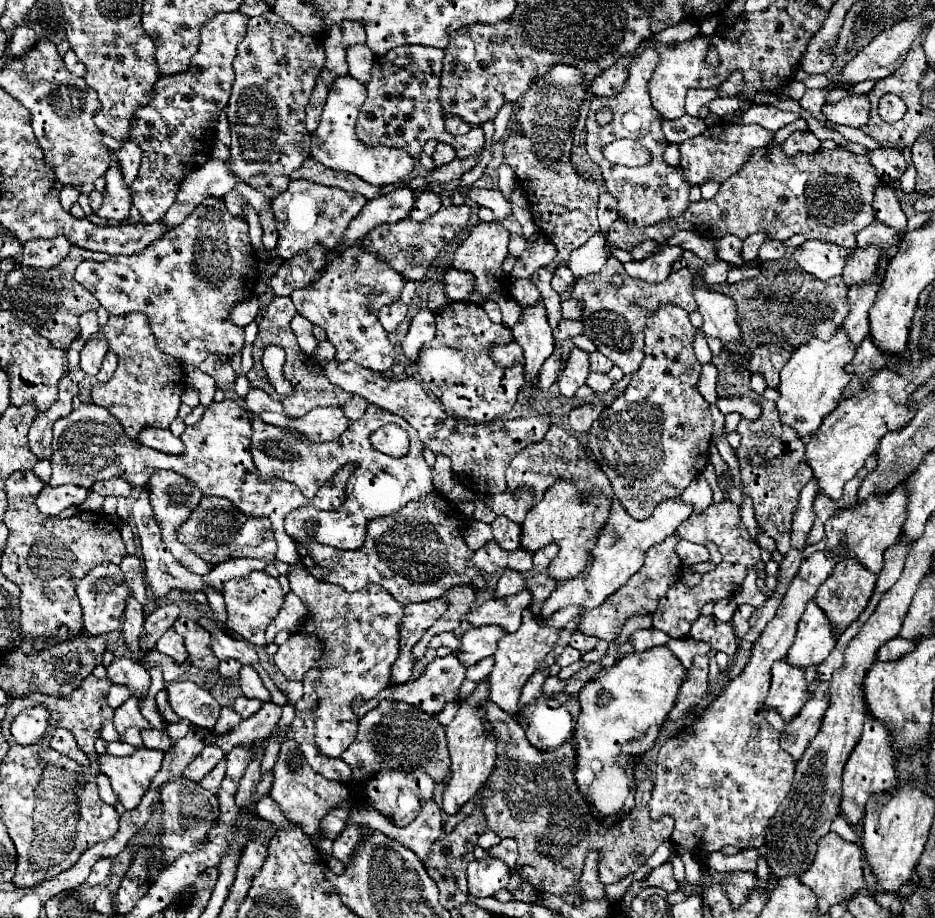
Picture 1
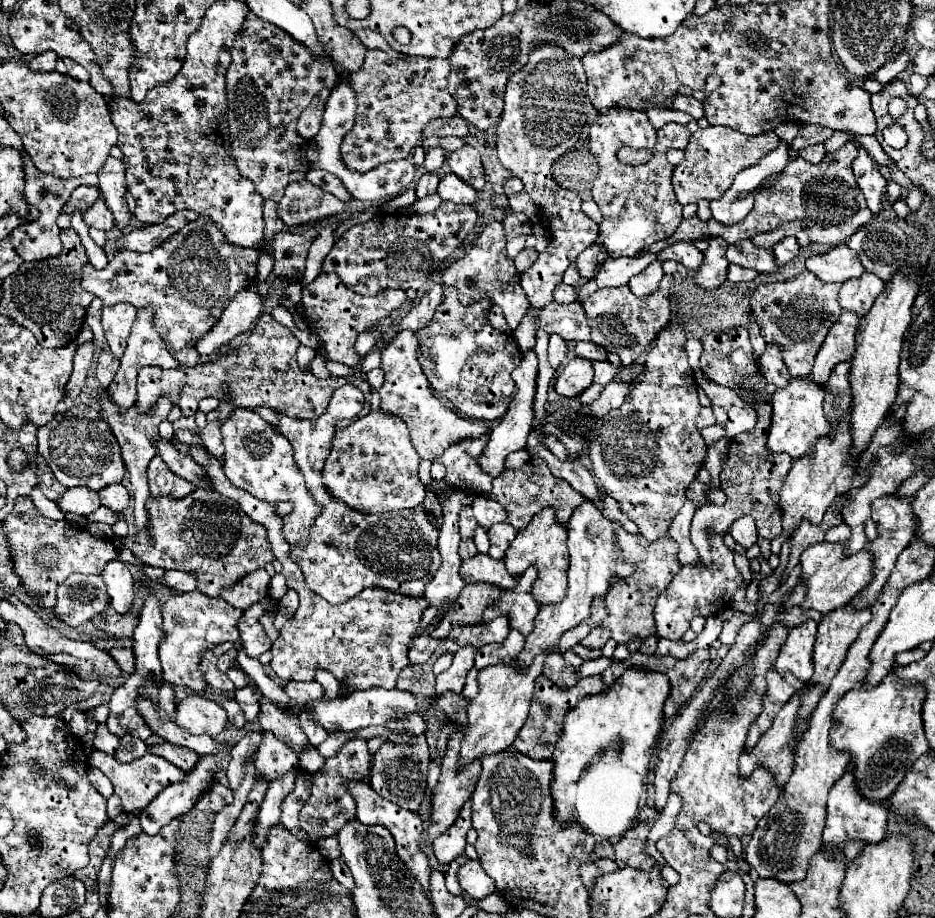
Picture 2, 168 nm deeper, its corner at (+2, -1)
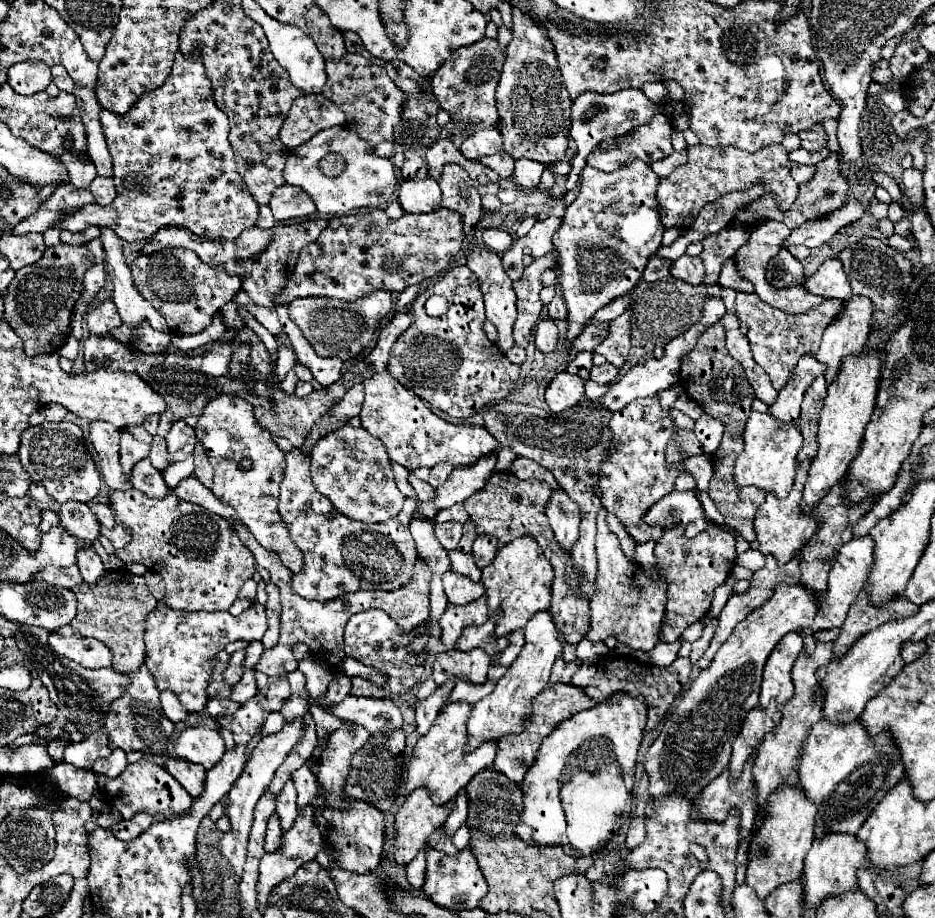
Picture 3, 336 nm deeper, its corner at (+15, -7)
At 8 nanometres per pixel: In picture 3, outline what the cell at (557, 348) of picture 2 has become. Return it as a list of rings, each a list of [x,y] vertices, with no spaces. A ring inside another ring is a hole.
[[[545,319],[537,325],[535,347],[541,353],[553,353],[555,351],[555,347],[557,347],[557,327],[551,319]]]

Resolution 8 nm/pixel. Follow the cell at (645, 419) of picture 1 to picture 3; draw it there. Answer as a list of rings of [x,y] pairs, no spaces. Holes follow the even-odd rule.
[[[659,397],[635,399],[621,411],[615,411],[609,421],[609,429],[613,433],[613,451],[609,451],[605,463],[601,463],[597,495],[601,499],[601,505],[623,521],[623,525],[637,543],[645,543],[649,539],[657,541],[661,537],[661,527],[649,527],[647,523],[641,523],[641,519],[653,503],[657,503],[675,489],[675,479],[683,469],[681,461],[669,463],[665,457],[669,437],[673,437],[677,431],[669,411],[671,409],[663,409],[659,405]]]

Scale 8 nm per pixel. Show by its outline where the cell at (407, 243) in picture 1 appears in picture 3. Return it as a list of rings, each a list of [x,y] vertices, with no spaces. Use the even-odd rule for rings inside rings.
[[[445,207],[435,213],[405,213],[401,219],[389,219],[383,209],[335,217],[321,233],[321,239],[301,251],[297,269],[293,269],[277,303],[289,303],[297,297],[313,295],[357,301],[377,289],[393,293],[403,291],[409,285],[419,285],[427,277],[443,271],[451,257],[457,255],[465,239],[461,223],[461,213]]]

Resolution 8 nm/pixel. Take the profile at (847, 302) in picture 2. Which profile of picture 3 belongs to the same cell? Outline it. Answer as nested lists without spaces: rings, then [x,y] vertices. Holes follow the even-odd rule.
[[[853,295],[843,301],[843,311],[825,329],[823,343],[817,351],[817,359],[827,365],[825,379],[831,383],[839,373],[841,361],[847,355],[859,355],[869,337],[873,305],[863,295]]]

